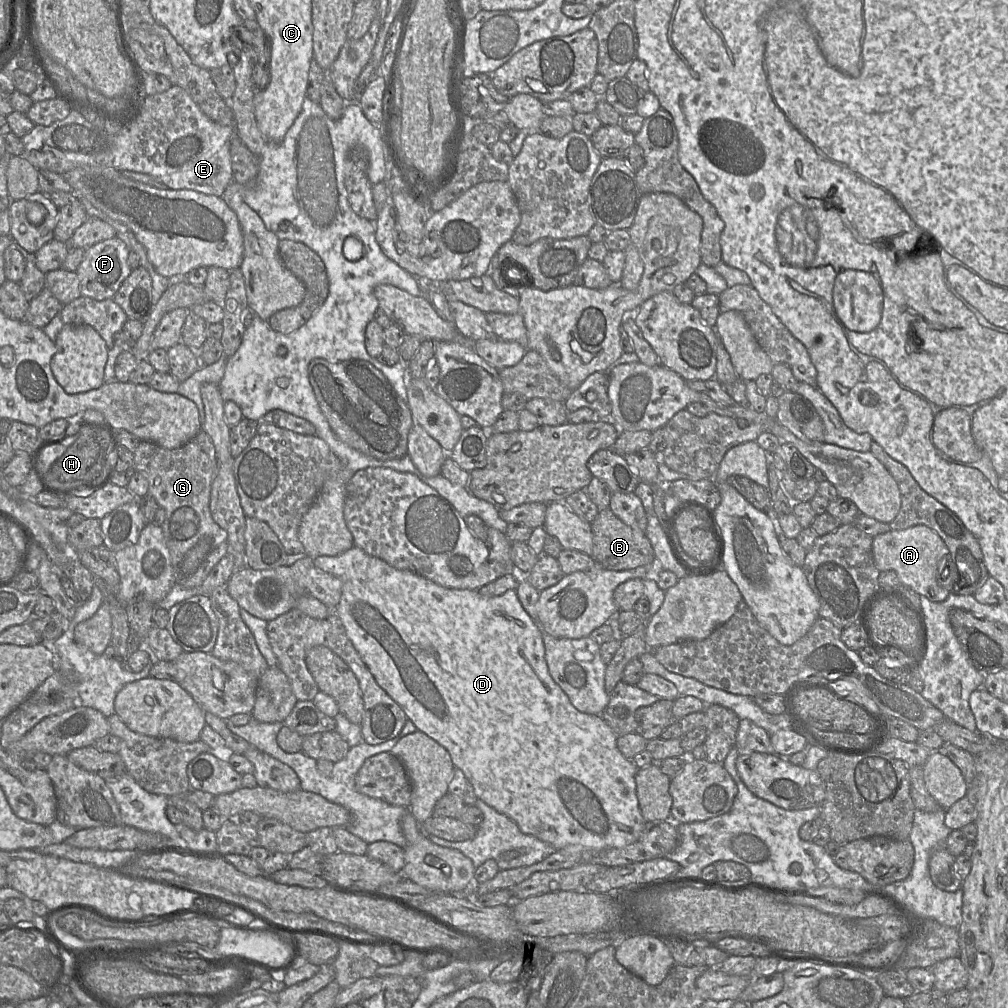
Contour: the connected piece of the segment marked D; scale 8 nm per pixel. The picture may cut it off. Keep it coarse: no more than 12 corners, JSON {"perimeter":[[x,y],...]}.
{"perimeter":[[318,556],[379,686],[555,850],[640,838],[635,776],[516,590]]}

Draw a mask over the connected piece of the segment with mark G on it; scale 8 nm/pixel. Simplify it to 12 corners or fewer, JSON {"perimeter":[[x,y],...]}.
{"perimeter":[[202,429],[140,441],[133,468],[165,510],[175,584],[199,588],[228,553],[210,512],[218,461]]}

